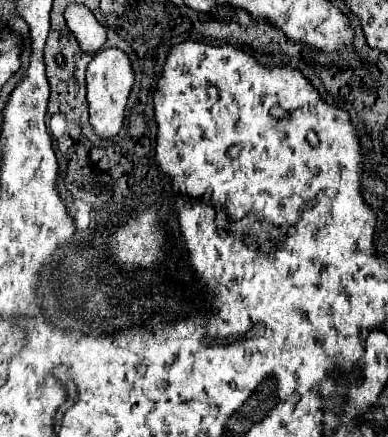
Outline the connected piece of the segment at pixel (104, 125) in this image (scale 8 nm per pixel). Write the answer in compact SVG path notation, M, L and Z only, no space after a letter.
M106 48L97 51L86 69L86 99L89 109L89 120L96 135L102 138L114 138L125 119L125 105L127 97L133 87L133 69L129 57L118 48Z

